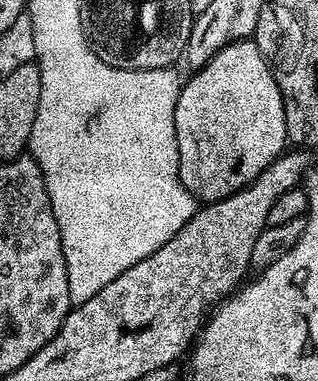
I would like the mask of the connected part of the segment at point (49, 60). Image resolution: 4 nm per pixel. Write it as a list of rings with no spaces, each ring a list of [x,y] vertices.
[[[85,32],[80,33],[80,44],[44,44],[44,60],[37,63],[40,70],[40,80],[42,82],[42,91],[40,91],[40,102],[38,102],[38,108],[36,110],[36,116],[34,118],[34,124],[32,126],[31,133],[29,134],[29,140],[27,149],[29,155],[35,161],[39,169],[42,170],[43,182],[47,188],[47,194],[50,198],[51,209],[54,210],[55,221],[58,222],[59,238],[62,242],[63,258],[66,260],[67,268],[67,281],[70,283],[70,298],[73,305],[86,302],[87,299],[92,298],[94,294],[98,294],[102,287],[107,283],[112,282],[114,278],[124,273],[130,266],[136,265],[142,258],[149,257],[155,250],[160,249],[166,244],[185,225],[186,222],[193,217],[198,207],[198,201],[196,197],[192,196],[188,190],[186,190],[184,184],[180,180],[180,159],[178,158],[178,142],[177,131],[174,129],[174,106],[177,105],[178,94],[182,87],[182,76],[176,72],[176,68],[169,66],[166,68],[118,68],[112,67],[106,62],[102,62],[96,54],[94,54],[92,47],[89,46],[87,38],[85,38]]]

